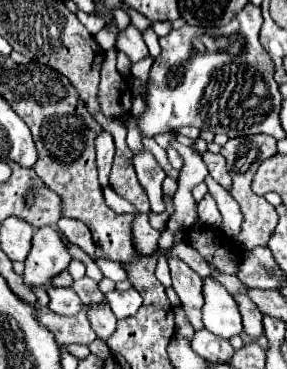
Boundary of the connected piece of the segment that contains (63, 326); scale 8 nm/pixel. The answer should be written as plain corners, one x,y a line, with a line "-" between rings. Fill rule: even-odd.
44,307
38,311
38,319
46,328
52,330
58,344
90,344
96,338
84,310
80,314
76,314
74,318
70,318
70,316
62,318
48,307

